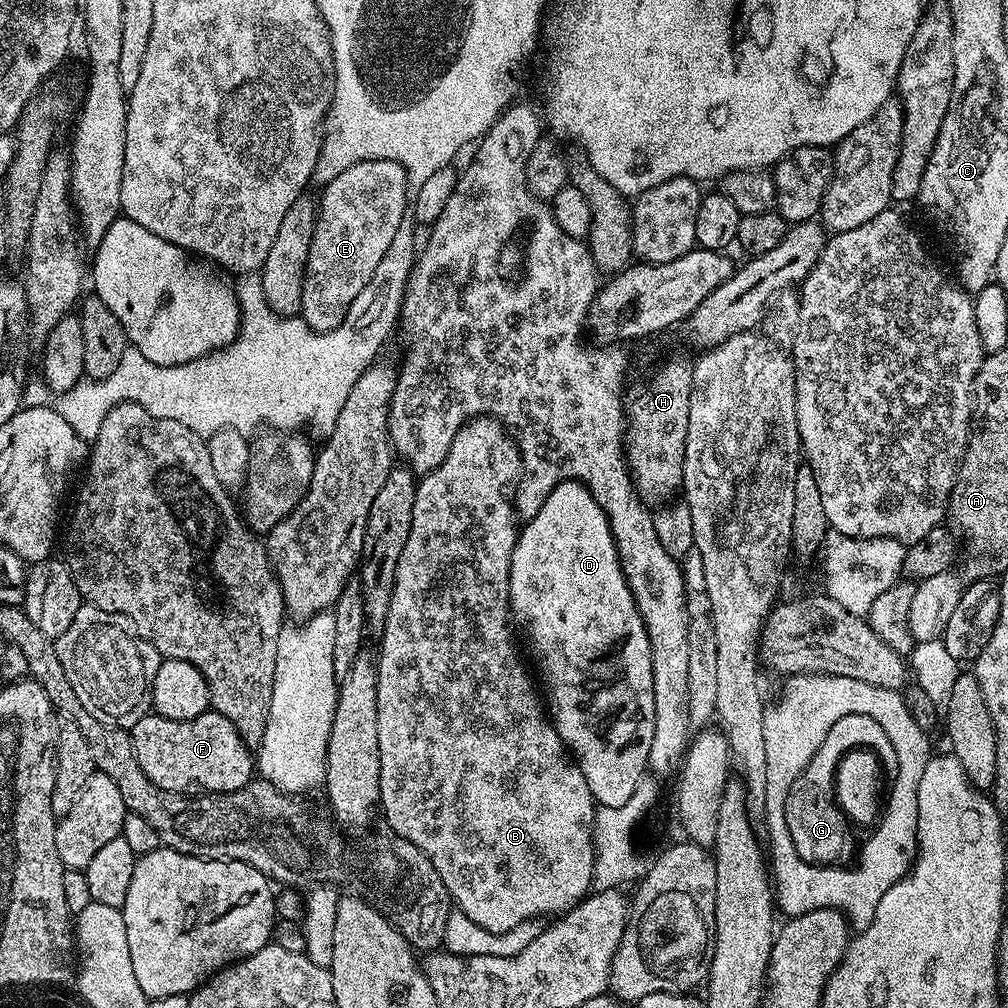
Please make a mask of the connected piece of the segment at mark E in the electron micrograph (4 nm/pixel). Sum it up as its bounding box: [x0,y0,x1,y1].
[300,160,410,332]

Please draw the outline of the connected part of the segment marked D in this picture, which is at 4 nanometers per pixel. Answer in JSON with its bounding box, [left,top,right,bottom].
[510,480,654,807]

